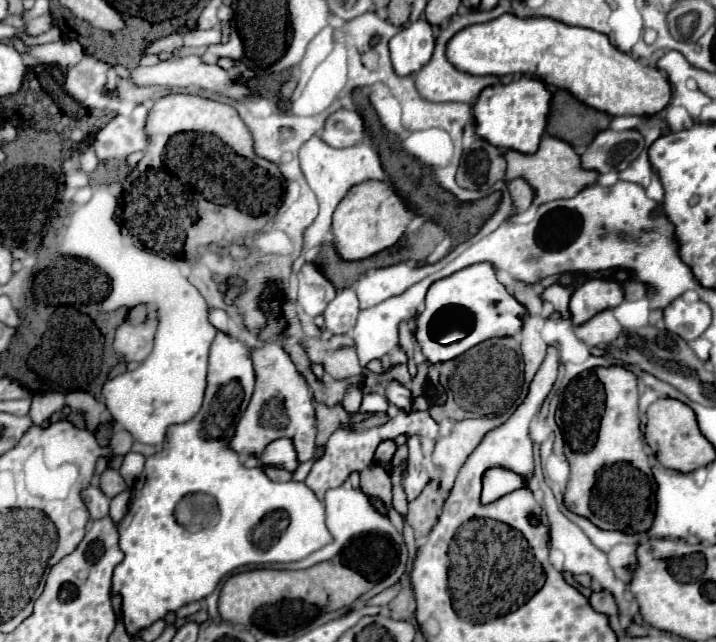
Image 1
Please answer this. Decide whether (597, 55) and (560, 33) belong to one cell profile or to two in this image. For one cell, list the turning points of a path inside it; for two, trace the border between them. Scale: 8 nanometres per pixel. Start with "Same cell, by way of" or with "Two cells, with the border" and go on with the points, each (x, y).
Same cell, by way of (579, 45)

